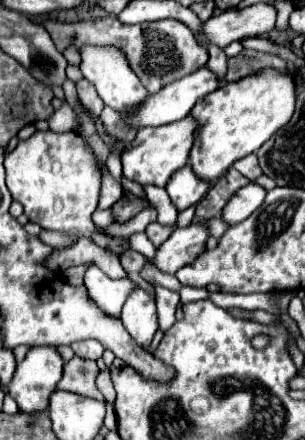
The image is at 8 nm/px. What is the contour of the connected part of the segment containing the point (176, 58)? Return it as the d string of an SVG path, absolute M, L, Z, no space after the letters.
M116 16L76 22L76 24L44 18L42 26L48 30L50 38L54 40L60 52L72 42L74 34L78 36L74 42L76 48L80 48L80 44L100 44L100 46L108 44L108 46L116 46L124 50L128 56L128 62L132 64L132 70L138 74L142 86L150 94L158 92L164 84L170 84L172 80L180 80L182 76L204 68L208 62L208 50L200 48L200 44L196 44L196 36L192 36L192 30L178 20L156 20L156 22L142 22L142 24L128 26L128 24L122 24Z

